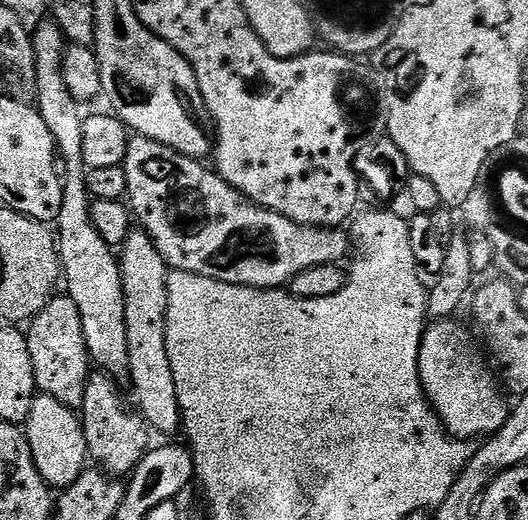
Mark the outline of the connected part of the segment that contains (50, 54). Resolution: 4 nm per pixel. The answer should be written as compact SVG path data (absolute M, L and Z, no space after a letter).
M44 21L33 32L35 69L37 73L34 103L54 136L64 176L62 209L56 222L57 253L60 257L62 279L66 295L73 299L82 320L83 341L89 360L103 372L114 377L128 372L128 344L126 343L125 297L121 283L120 262L113 248L93 229L89 211L92 199L85 183L87 165L82 159L82 112L70 91L65 89L61 63L66 38L53 21Z

